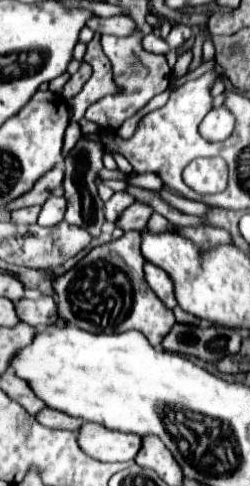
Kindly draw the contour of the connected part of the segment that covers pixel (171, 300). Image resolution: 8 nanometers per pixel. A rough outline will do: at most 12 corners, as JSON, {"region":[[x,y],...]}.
{"region":[[144,264],[146,282],[172,310],[176,306],[174,284],[162,268]]}

